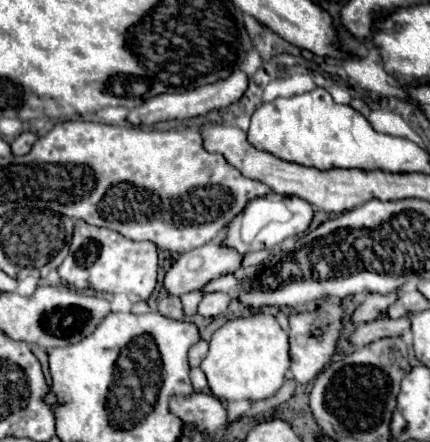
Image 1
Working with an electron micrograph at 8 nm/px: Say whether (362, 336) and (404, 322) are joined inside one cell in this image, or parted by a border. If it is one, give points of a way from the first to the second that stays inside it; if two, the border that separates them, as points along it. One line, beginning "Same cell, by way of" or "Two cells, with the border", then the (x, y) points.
Same cell, by way of (383, 325)

